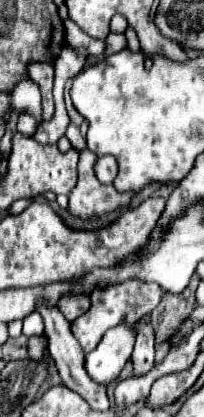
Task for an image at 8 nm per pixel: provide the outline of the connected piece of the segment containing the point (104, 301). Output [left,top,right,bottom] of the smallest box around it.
[71,280,163,354]

